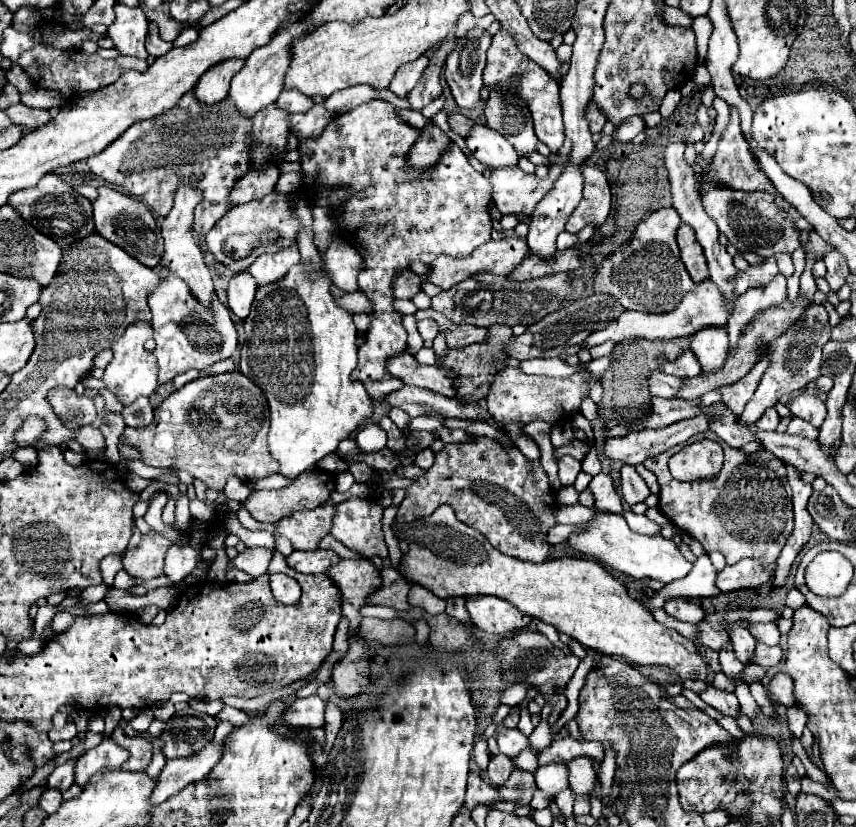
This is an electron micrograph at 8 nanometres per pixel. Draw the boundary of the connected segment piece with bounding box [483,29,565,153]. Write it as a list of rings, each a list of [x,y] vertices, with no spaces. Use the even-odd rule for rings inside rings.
[[[499,31],[493,39],[491,39],[491,47],[487,49],[487,65],[485,65],[485,73],[483,73],[483,81],[485,87],[497,87],[501,91],[515,91],[519,97],[523,97],[531,109],[533,121],[535,121],[535,133],[539,137],[539,141],[543,141],[551,153],[557,153],[559,147],[563,145],[563,123],[561,123],[561,101],[559,101],[559,83],[547,75],[545,69],[541,69],[537,63],[533,63],[529,57],[525,57],[513,37],[507,35],[507,31]]]

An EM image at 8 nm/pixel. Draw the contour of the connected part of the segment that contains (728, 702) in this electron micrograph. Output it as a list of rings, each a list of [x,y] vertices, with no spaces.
[[[709,685],[709,689],[705,693],[699,695],[705,703],[709,703],[711,707],[715,707],[717,711],[721,711],[723,715],[731,715],[731,717],[737,717],[739,713],[739,701],[733,693],[727,693],[727,691],[717,691],[715,687]]]

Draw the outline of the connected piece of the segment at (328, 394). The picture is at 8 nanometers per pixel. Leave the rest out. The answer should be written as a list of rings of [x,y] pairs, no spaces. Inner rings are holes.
[[[295,265],[289,275],[279,281],[279,283],[273,283],[273,285],[267,285],[267,287],[259,287],[257,291],[257,297],[255,297],[255,303],[251,307],[251,313],[249,317],[245,319],[245,335],[247,335],[247,343],[243,343],[241,347],[241,373],[249,379],[253,379],[253,383],[257,383],[257,387],[263,389],[267,401],[269,401],[269,409],[271,409],[271,431],[269,431],[269,451],[271,455],[281,463],[281,475],[289,477],[289,479],[297,479],[303,471],[307,471],[309,467],[315,467],[325,455],[331,455],[337,451],[337,445],[339,441],[347,439],[359,425],[365,423],[367,417],[371,417],[373,413],[373,401],[367,397],[365,389],[361,383],[353,383],[351,381],[351,371],[357,367],[357,329],[353,325],[353,317],[349,311],[341,309],[335,305],[335,299],[329,291],[329,285],[331,285],[331,279],[327,277],[325,271],[303,271],[303,265]],[[307,275],[313,275],[315,281],[307,281]]]

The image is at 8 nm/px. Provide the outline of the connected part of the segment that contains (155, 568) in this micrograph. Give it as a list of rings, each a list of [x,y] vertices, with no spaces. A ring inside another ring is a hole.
[[[157,531],[143,535],[141,543],[133,551],[123,553],[123,567],[129,575],[139,579],[153,579],[163,575],[163,559],[171,541],[167,541]]]

